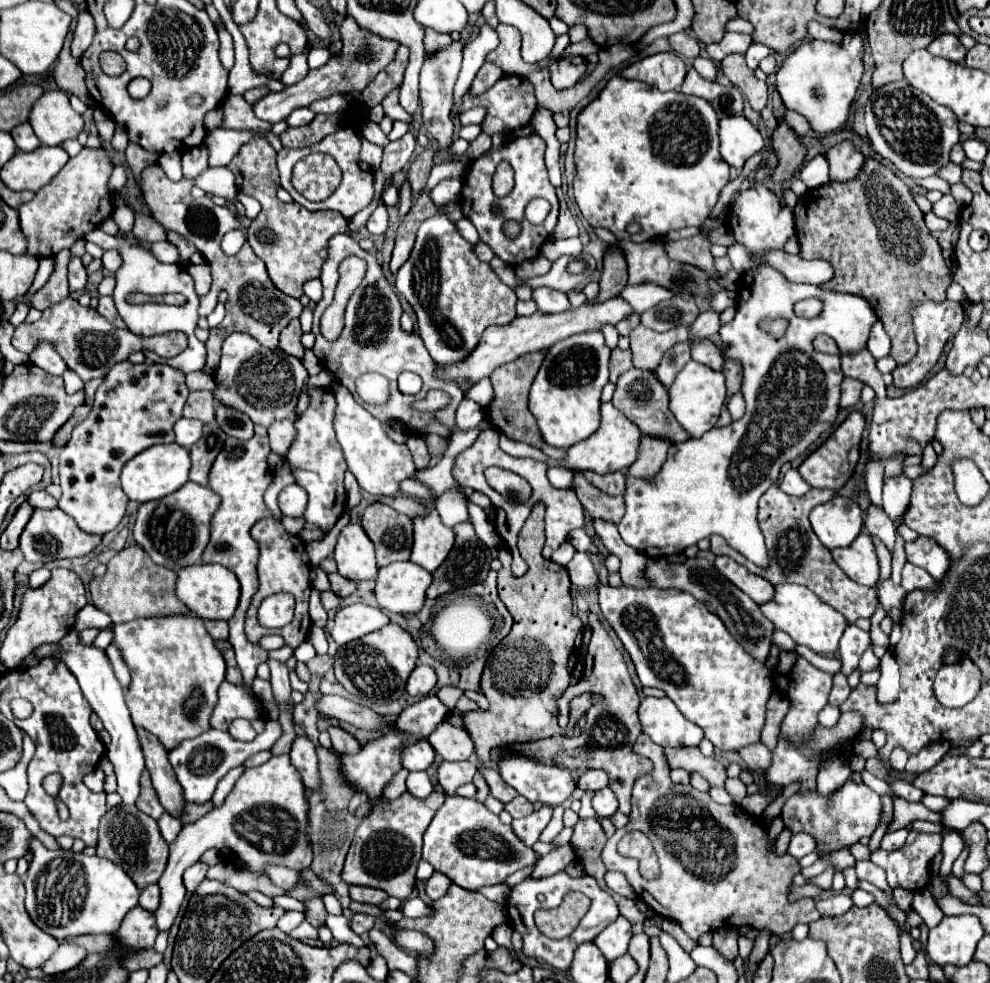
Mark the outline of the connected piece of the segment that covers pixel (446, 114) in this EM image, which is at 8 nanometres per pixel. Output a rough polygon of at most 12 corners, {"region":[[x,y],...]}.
{"region":[[456,41],[420,71],[422,121],[438,151],[452,147],[452,89],[462,63]]}

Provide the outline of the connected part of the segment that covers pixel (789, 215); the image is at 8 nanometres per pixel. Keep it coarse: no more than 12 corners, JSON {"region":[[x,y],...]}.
{"region":[[766,187],[742,191],[726,225],[750,253],[782,249],[792,209]]}

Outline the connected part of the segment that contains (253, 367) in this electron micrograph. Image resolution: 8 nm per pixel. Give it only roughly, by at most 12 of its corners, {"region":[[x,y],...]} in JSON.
{"region":[[246,333],[222,343],[218,403],[268,427],[294,419],[300,359]]}

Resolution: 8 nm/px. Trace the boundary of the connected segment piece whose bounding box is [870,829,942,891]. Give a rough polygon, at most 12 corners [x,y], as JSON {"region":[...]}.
{"region":[[912,829],[902,849],[876,849],[870,861],[892,889],[922,891],[942,835]]}

